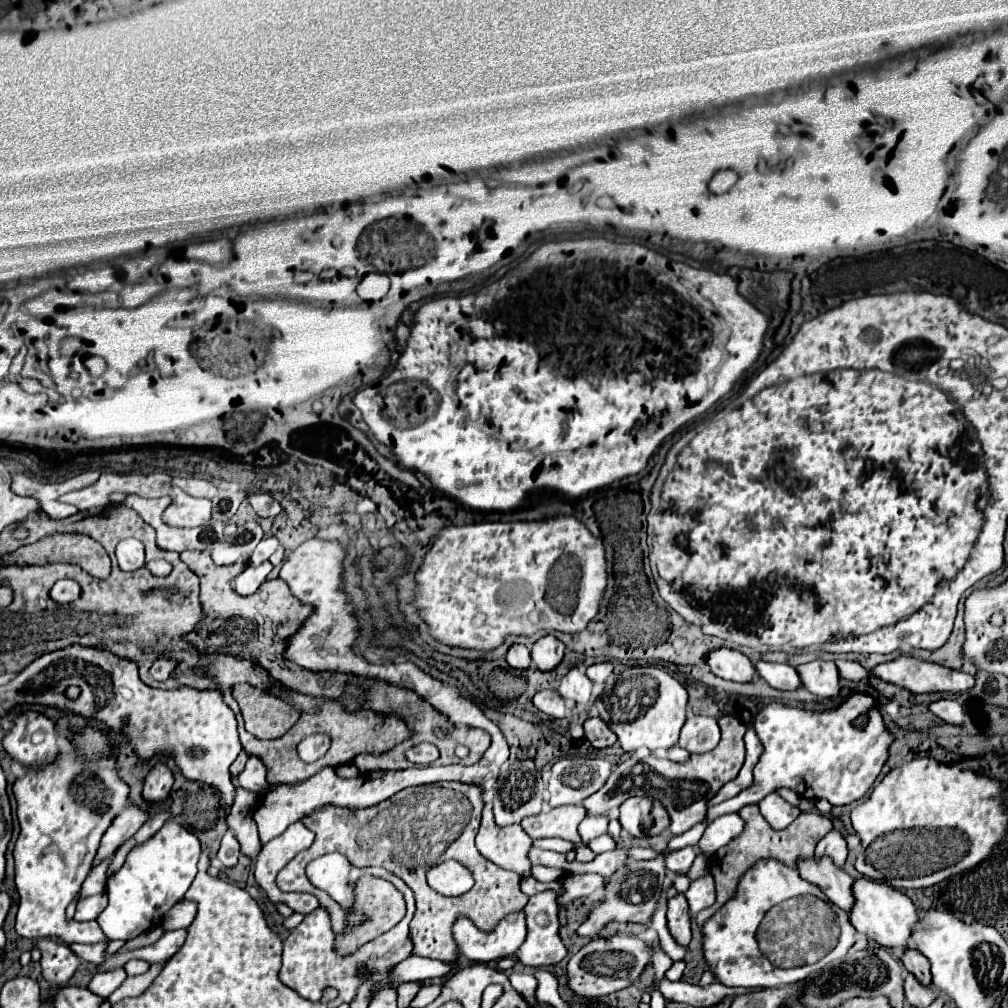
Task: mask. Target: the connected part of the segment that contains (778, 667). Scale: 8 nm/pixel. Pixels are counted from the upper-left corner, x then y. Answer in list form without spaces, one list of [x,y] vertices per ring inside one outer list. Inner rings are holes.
[[[755,662],[759,676],[777,690],[797,690],[801,688],[799,672],[789,664],[773,664],[773,662]]]

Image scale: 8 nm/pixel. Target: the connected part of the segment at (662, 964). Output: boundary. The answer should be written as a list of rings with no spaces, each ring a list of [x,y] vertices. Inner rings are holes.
[[[659,940],[653,942],[655,946],[655,954],[653,954],[653,970],[655,970],[655,978],[653,978],[653,984],[657,984],[660,980],[663,980],[663,974],[665,970],[673,964],[673,960],[669,956],[665,956],[665,952],[661,950],[659,946]]]

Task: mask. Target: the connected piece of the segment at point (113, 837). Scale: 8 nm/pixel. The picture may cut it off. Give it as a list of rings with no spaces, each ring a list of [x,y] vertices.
[[[127,806],[119,816],[115,816],[111,826],[107,828],[107,832],[101,838],[101,846],[95,854],[93,866],[107,860],[109,856],[113,856],[117,852],[117,848],[121,844],[125,844],[147,822],[147,818],[149,818],[149,814],[141,808],[135,808],[135,806]]]

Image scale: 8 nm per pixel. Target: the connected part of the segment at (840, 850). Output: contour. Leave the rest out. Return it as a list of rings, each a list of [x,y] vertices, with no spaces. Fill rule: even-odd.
[[[831,830],[825,838],[819,840],[815,848],[815,858],[823,858],[823,856],[829,856],[837,868],[843,868],[845,858],[847,858],[847,844],[841,832]]]

